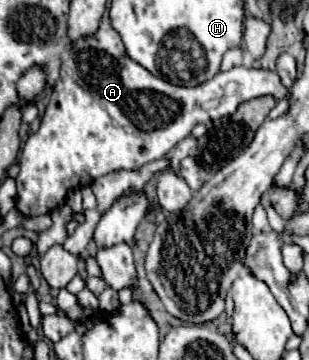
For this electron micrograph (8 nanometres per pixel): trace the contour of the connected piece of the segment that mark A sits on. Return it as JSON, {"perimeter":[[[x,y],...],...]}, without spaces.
{"perimeter":[[[104,16],[98,32],[94,32],[94,36],[82,36],[82,40],[74,40],[62,58],[60,78],[52,88],[40,128],[38,132],[28,136],[22,148],[22,156],[18,160],[20,172],[16,176],[18,184],[16,208],[22,212],[22,216],[50,214],[52,210],[64,204],[70,188],[90,186],[96,178],[108,172],[134,170],[166,156],[182,138],[186,138],[192,132],[192,128],[198,122],[230,116],[246,100],[266,94],[280,100],[288,96],[288,92],[290,90],[282,86],[276,72],[244,66],[232,68],[228,72],[218,72],[212,80],[194,88],[174,86],[162,78],[152,76],[146,68],[130,60],[128,54],[124,52],[120,34],[110,26],[108,16]]]}

